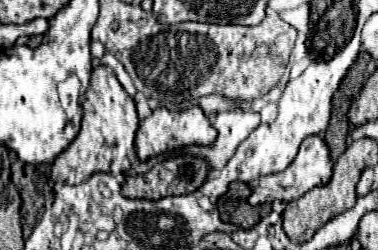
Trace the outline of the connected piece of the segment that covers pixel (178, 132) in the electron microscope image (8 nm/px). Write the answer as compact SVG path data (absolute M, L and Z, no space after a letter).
M158 107L152 111L150 117L140 121L140 127L136 131L136 153L140 161L146 161L154 155L160 155L168 149L174 147L182 147L182 145L192 145L192 143L200 143L200 145L208 145L216 139L216 129L210 125L210 121L206 119L206 115L202 113L200 107L190 107L184 111L168 111L166 107Z

